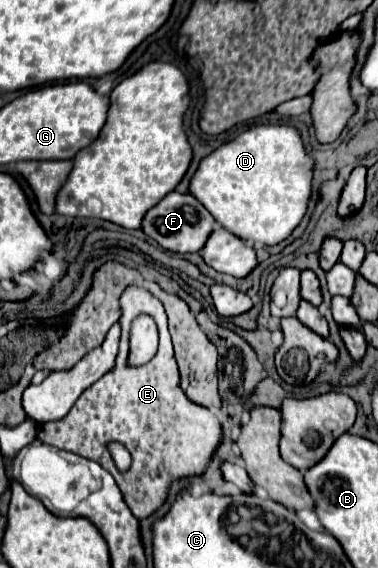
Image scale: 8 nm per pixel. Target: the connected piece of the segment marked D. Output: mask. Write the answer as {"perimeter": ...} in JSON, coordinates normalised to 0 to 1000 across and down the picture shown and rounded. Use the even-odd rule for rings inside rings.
{"perimeter":[[[675,220],[622,245],[590,252],[563,269],[526,283],[521,301],[500,319],[500,340],[548,364],[569,389],[622,410],[643,424],[680,424],[696,431],[733,431],[749,424],[807,379],[807,361],[823,343],[828,283],[812,276],[791,234],[765,220]]]}

